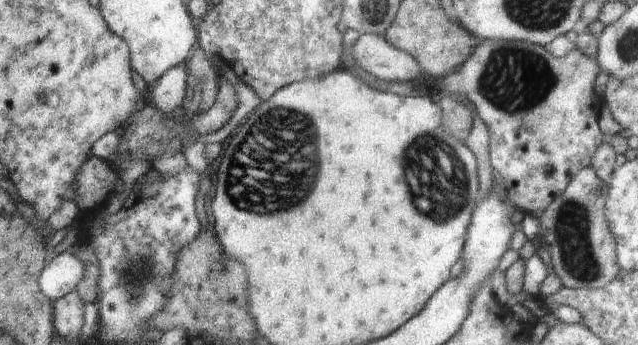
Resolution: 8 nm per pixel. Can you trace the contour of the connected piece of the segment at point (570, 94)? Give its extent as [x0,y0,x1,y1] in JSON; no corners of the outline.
[444,39,607,214]

